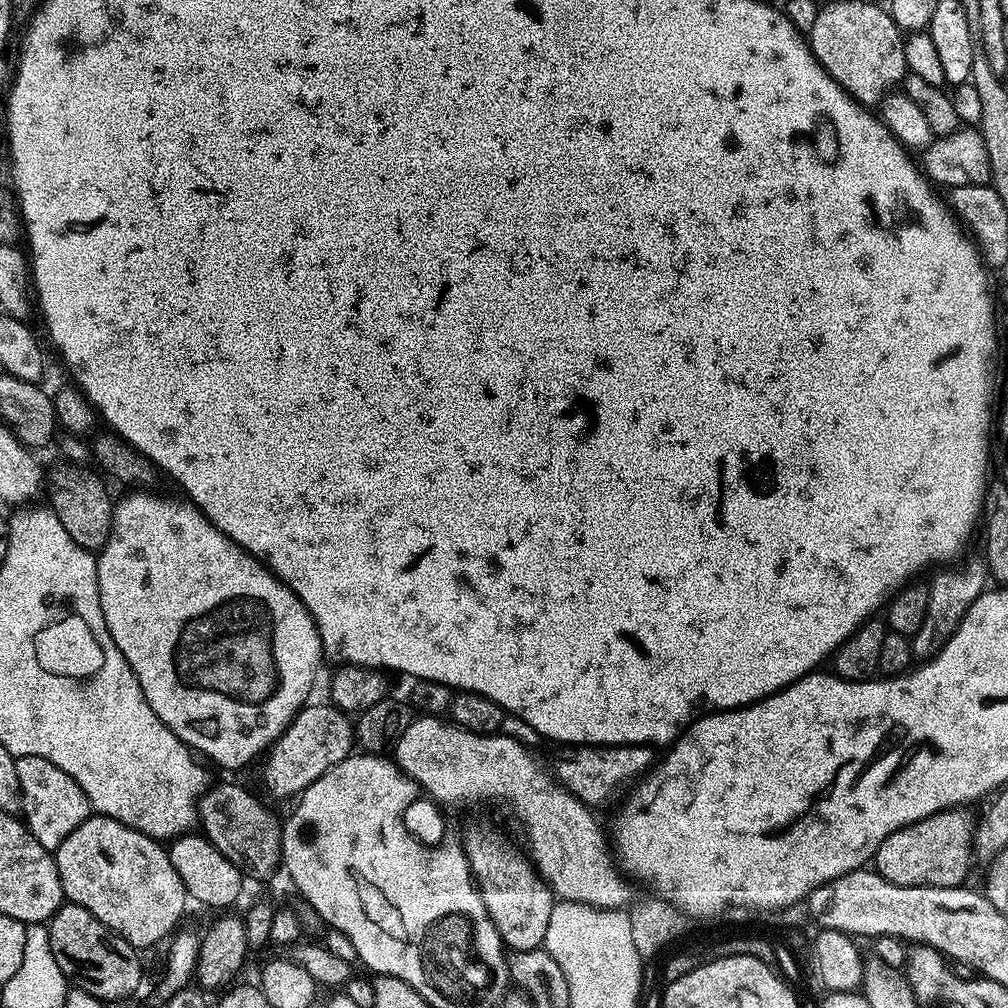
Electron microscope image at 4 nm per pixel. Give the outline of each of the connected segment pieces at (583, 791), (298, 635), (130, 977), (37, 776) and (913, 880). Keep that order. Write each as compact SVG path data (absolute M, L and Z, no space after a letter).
M578 744L561 747L559 751L551 775L555 783L569 789L585 806L606 803L615 788L622 787L627 780L643 777L654 764L653 749L642 744Z
M152 490L136 491L138 492L134 493L133 496L126 497L121 504L119 501L119 503L113 507L112 529L108 535L108 541L105 542L103 548L99 549L98 555L96 556L98 594L100 595L100 605L102 606L102 618L106 618L106 630L110 630L110 638L114 638L114 646L118 646L118 650L122 650L122 658L126 658L130 670L134 670L134 678L138 678L138 686L142 686L142 694L146 698L146 702L150 702L150 710L154 710L154 714L158 714L158 718L162 718L162 722L172 733L184 744L187 744L193 753L199 754L201 757L209 756L214 763L221 764L224 768L244 768L259 752L264 754L271 749L272 745L276 743L276 739L288 729L288 724L300 713L301 708L304 707L306 701L311 697L308 695L312 692L312 683L315 682L316 671L320 668L320 656L323 657L325 655L324 648L320 644L320 635L316 629L316 623L311 614L306 610L304 603L296 597L294 590L290 590L290 586L286 586L281 582L263 562L255 560L242 546L238 546L230 537L226 534L222 534L222 530L218 530L218 526L214 526L214 522L210 522L210 518L206 518L206 514L203 510L197 508L191 500L187 498L175 500L172 496L155 496L154 493L148 492Z
M65 902L47 921L46 927L50 950L54 950L54 962L58 962L58 970L62 970L75 987L105 1002L124 1000L139 990L140 979L144 976L144 968L140 965L141 953L130 946L126 938L114 934L114 930L98 922L90 910Z
M17 756L18 786L22 790L22 819L27 824L30 834L42 842L42 846L54 850L62 846L64 839L82 822L93 815L92 803L86 798L82 786L66 774L66 770L58 770L54 762L46 762L46 758L33 756Z
M950 808L907 824L890 834L878 846L875 871L898 886L919 888L959 888L968 876L974 857L974 820L960 808Z

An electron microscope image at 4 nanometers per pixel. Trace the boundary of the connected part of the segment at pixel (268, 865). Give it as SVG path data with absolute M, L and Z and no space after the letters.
M213 783L200 797L198 824L208 841L249 881L268 880L281 867L281 817L276 817L258 797L240 784Z

